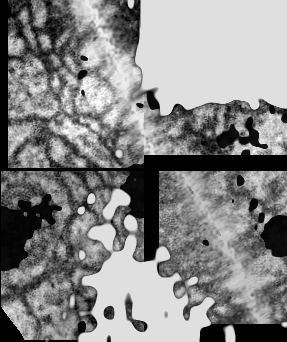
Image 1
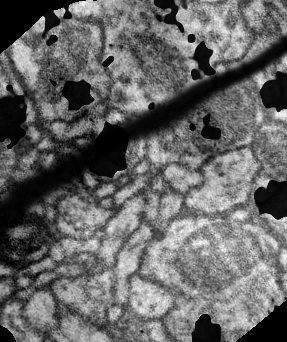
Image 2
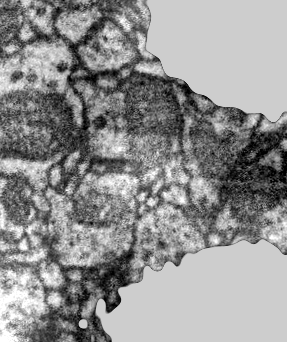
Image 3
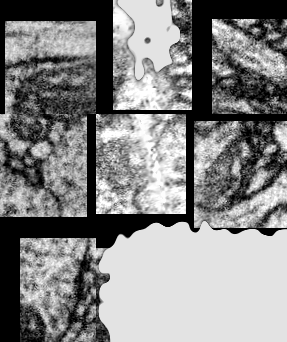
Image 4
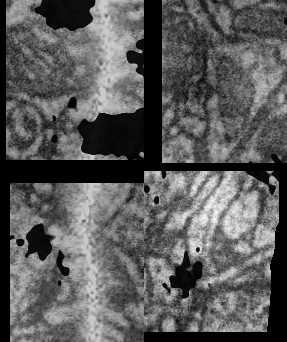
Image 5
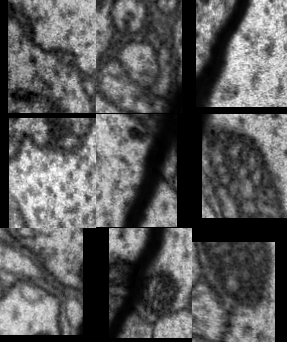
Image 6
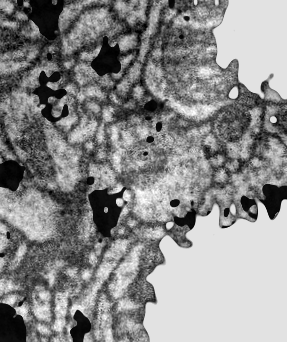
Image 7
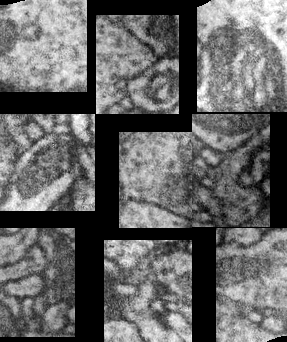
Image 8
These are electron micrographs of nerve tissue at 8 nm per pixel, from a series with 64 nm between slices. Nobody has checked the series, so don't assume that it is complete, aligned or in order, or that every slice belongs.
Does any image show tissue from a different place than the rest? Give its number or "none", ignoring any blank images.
6

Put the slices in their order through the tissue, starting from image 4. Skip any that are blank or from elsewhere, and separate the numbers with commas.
4, 7, 8, 5, 3, 2, 1

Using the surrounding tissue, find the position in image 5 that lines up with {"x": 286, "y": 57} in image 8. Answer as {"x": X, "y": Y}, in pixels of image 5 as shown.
{"x": 29, "y": 15}

